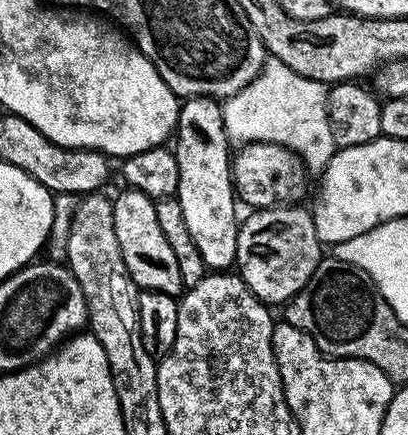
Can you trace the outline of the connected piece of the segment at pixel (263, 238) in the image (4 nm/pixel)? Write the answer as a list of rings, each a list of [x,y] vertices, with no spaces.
[[[305,205],[262,207],[240,220],[237,228],[236,274],[266,305],[284,305],[307,285],[311,273],[321,264],[323,244],[315,233],[312,210]]]

